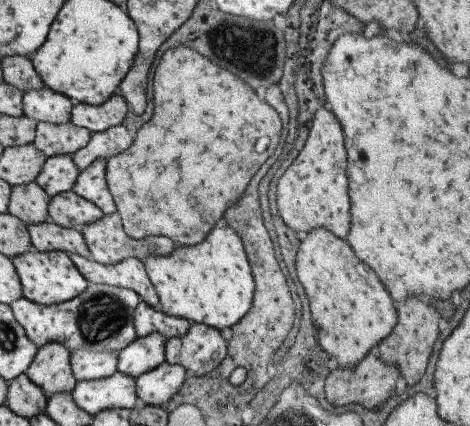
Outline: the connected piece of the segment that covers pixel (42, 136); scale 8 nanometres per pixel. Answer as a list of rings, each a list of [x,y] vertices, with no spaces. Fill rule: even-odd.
[[[38,121],[33,143],[47,157],[70,155],[88,144],[91,133],[87,128],[76,126],[71,121]]]

